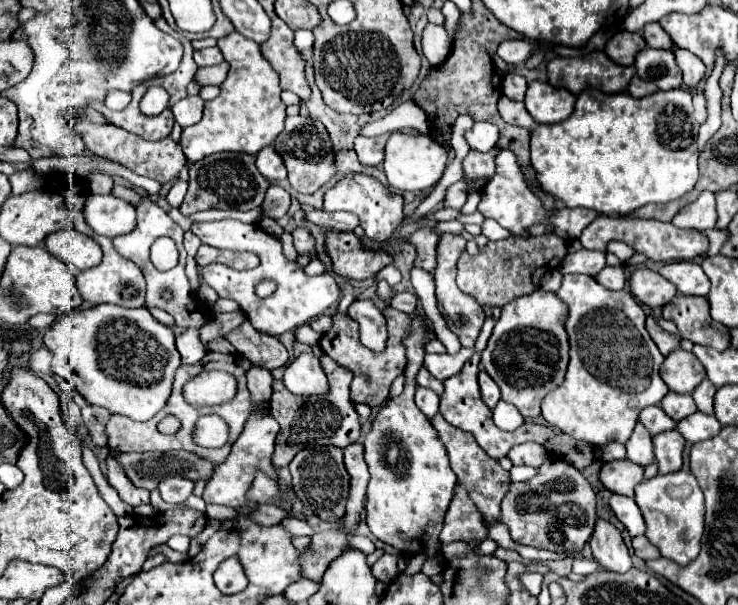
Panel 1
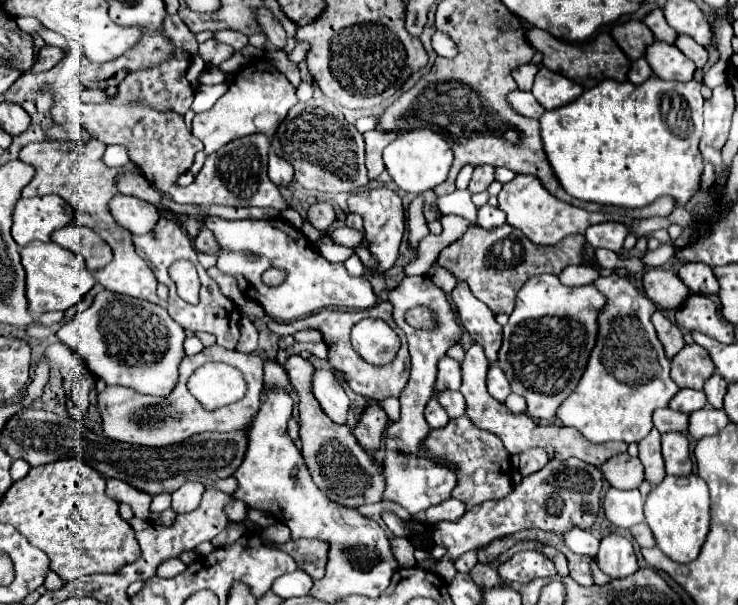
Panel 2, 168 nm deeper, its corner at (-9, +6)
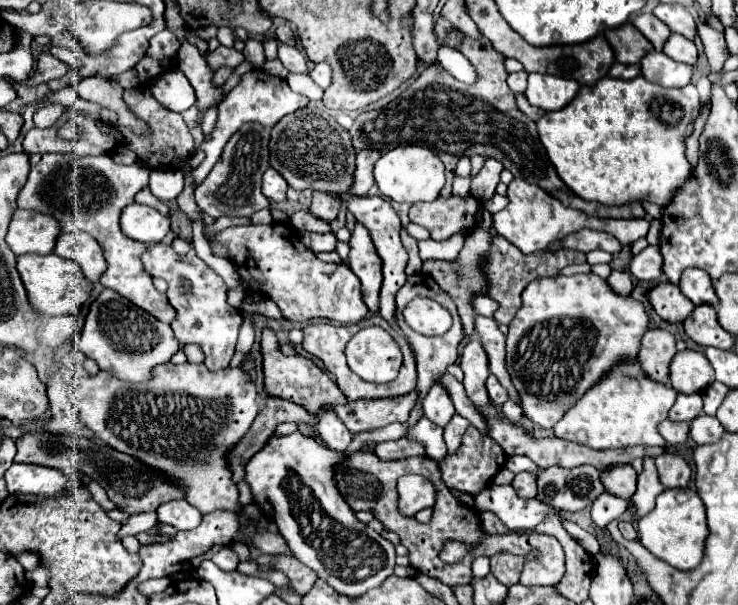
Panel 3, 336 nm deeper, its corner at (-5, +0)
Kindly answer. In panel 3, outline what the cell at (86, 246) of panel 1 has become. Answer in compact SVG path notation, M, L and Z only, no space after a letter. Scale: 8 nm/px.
M86 232L60 234L54 254L78 262L90 282L98 282L106 270L106 260L100 244Z

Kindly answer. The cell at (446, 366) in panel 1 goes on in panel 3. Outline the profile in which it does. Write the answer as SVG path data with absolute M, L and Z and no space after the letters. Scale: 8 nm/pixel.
M434 384L430 388L426 398L422 400L422 410L424 416L440 428L446 428L446 422L450 422L450 418L454 416L454 404L450 402L450 396L446 394L446 390L442 390L440 384Z

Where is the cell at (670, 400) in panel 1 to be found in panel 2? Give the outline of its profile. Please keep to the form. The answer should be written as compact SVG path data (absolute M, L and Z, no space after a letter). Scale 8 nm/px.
M678 390L678 394L670 400L670 408L678 410L678 412L686 412L692 414L700 408L706 406L706 396L702 390Z

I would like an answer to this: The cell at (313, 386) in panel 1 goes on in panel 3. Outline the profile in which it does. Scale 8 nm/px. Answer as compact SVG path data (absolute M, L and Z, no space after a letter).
M330 410L322 416L316 430L318 430L318 438L322 440L322 444L336 452L346 450L352 440L352 432L346 430L346 426L336 418L336 414L330 414Z

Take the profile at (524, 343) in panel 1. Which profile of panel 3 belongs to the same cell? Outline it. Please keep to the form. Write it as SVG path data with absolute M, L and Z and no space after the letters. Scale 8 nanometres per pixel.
M596 274L530 282L506 336L506 366L520 392L524 416L542 428L554 428L566 410L614 366L636 360L648 324L642 302L614 294L608 282Z

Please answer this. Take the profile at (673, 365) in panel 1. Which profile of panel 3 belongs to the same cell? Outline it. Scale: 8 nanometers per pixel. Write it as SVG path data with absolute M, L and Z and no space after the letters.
M684 350L672 358L670 364L670 386L682 394L704 392L714 382L714 370L702 352Z

